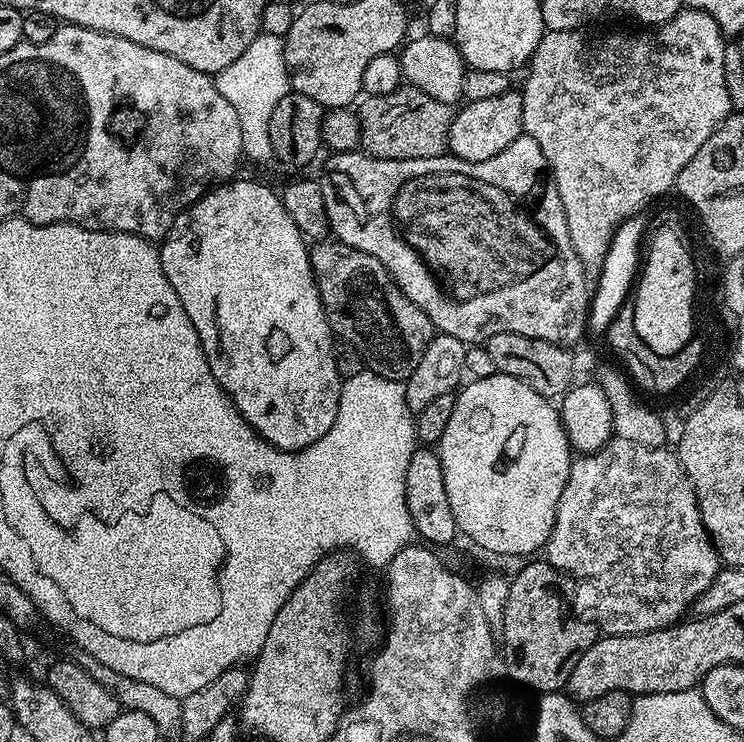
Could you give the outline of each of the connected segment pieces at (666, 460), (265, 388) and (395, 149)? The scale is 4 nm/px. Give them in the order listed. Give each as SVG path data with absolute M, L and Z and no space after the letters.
M620 434L615 438L608 441L608 443L602 445L598 451L589 452L581 455L579 458L573 459L572 469L570 474L566 478L566 486L562 490L562 498L558 498L558 510L556 511L556 517L554 518L554 530L550 534L546 545L546 559L549 564L554 565L558 571L565 577L571 578L573 576L576 579L576 604L574 600L574 608L581 617L587 618L591 623L595 624L597 629L605 636L629 636L630 634L646 634L647 632L653 632L654 630L662 630L663 628L670 628L674 624L679 624L685 619L686 613L684 611L691 609L695 605L697 598L708 589L716 580L716 576L720 572L722 567L722 561L720 555L716 553L716 548L712 544L712 537L709 536L706 529L704 529L704 523L702 522L702 514L698 510L698 502L696 501L696 495L692 489L692 483L689 482L687 474L684 473L684 468L680 464L679 458L676 456L675 451L669 450L668 452L664 448L655 448L654 445L644 445L640 438L633 438L628 434Z
M233 179L229 183L221 184L219 188L212 189L201 200L196 200L187 210L178 214L174 226L170 226L170 230L159 245L160 261L170 286L174 286L174 294L178 294L178 302L182 302L182 310L186 310L190 322L194 322L194 330L198 334L200 345L206 354L206 362L210 362L210 370L218 386L222 386L234 407L240 411L242 418L261 440L273 444L283 452L298 453L306 446L318 442L318 438L322 438L322 434L326 434L326 430L334 426L334 418L338 414L342 377L338 374L336 365L334 333L324 313L320 291L316 288L316 274L312 270L309 241L300 233L298 226L294 226L294 218L286 214L286 206L282 206L280 201L280 192L267 188L256 180L240 179Z
M401 86L394 94L369 96L358 104L360 143L370 156L387 160L434 158L445 155L454 117L453 105L440 102L411 86Z

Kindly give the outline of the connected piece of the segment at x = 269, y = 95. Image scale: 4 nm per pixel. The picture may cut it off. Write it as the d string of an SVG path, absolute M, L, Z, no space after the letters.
M256 36L254 42L246 46L246 54L241 54L234 63L226 66L226 70L215 73L214 79L218 94L222 94L222 98L234 106L234 114L238 114L244 156L258 164L271 161L270 118L274 115L274 106L278 106L278 102L282 102L284 95L290 91L288 67L284 61L284 37Z

